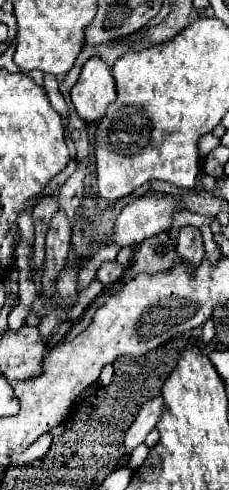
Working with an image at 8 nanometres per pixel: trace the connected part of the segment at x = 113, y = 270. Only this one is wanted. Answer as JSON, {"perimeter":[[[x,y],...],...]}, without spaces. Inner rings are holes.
{"perimeter":[[[104,262],[104,264],[100,266],[96,278],[98,278],[104,286],[110,286],[110,284],[118,282],[122,274],[124,274],[124,268],[122,268],[120,264],[116,264],[116,262]]]}

